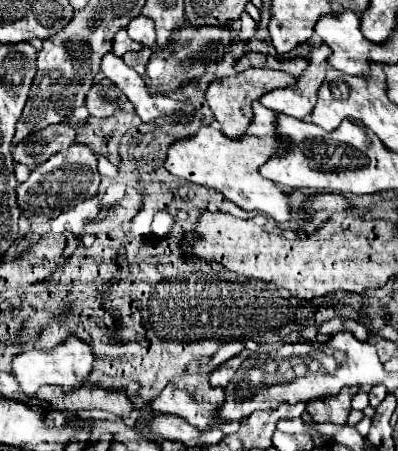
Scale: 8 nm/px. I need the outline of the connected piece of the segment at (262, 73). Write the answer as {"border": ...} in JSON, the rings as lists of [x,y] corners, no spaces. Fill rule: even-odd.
{"border":[[[246,69],[242,73],[236,73],[232,77],[224,77],[224,79],[216,79],[208,85],[204,99],[208,101],[216,121],[220,123],[220,131],[226,137],[242,137],[242,133],[246,131],[250,119],[252,119],[252,101],[260,99],[260,95],[278,89],[278,87],[288,87],[294,85],[296,77],[284,73],[284,71],[276,71],[276,69]]]}

